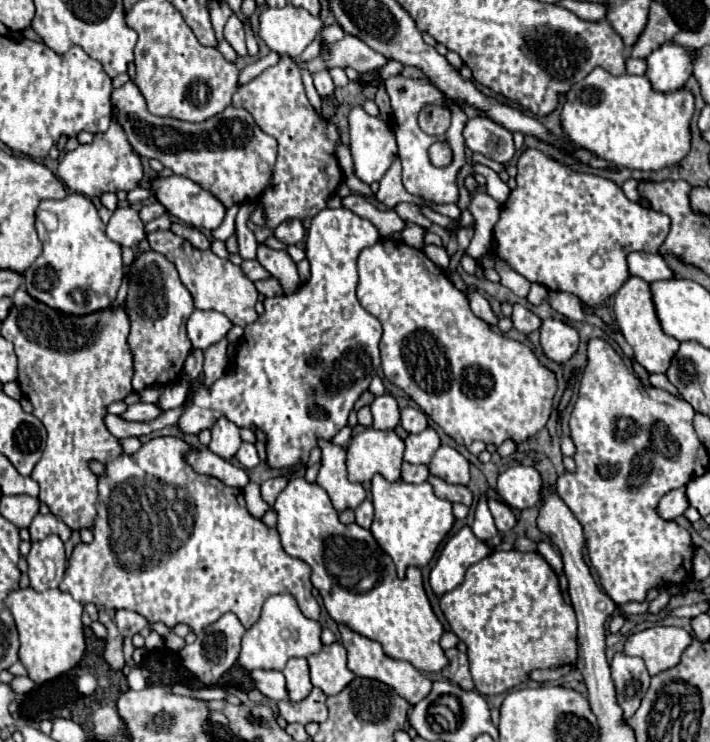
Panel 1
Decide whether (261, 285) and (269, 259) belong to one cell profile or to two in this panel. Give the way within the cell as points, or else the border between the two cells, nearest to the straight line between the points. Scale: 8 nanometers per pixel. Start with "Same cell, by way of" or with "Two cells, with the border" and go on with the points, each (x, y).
Two cells, with the border (270, 277), (276, 278), (279, 281), (279, 284), (283, 289), (284, 295)

